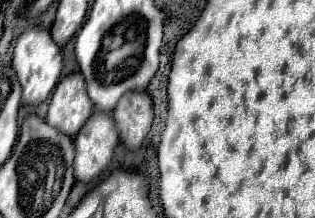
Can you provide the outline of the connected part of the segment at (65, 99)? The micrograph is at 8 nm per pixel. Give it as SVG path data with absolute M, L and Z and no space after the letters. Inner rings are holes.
M73 72L65 76L59 86L55 86L47 112L47 122L59 132L75 136L81 130L83 122L87 122L91 112L93 102L87 98L83 74Z

